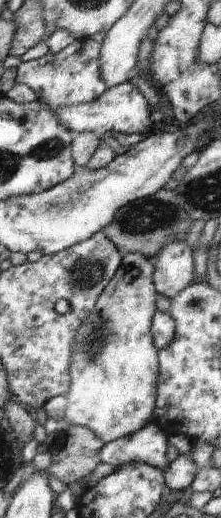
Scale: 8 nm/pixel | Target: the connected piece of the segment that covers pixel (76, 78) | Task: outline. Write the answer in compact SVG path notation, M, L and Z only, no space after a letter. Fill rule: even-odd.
M89 37L75 39L61 52L47 52L41 58L25 61L16 67L16 82L27 85L39 102L46 103L55 111L61 107L92 103L108 88L103 82L98 56L101 45Z

